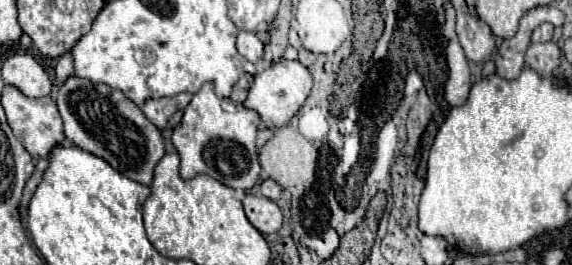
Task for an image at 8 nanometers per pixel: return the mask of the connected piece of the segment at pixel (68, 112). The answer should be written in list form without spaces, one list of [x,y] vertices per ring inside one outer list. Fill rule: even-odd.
[[[70,76],[64,86],[58,88],[56,104],[64,120],[64,136],[68,142],[106,160],[114,170],[130,180],[146,186],[152,182],[152,172],[158,160],[166,154],[162,134],[120,90]]]

